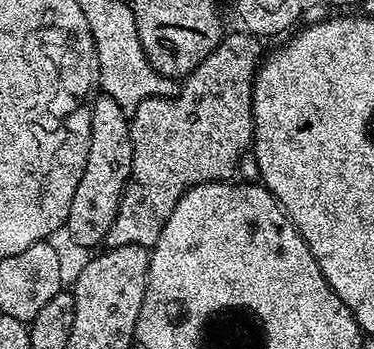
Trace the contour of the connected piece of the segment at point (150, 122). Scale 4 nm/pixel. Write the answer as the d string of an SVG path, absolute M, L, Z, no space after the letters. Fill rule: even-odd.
M246 31L238 32L228 32L219 46L182 82L178 92L170 97L145 99L130 114L133 163L117 207L117 219L113 219L113 227L109 227L106 248L140 245L150 250L157 239L161 239L161 227L165 227L169 215L173 215L173 207L177 207L189 190L214 181L231 181L238 174L243 154L253 145L251 85L261 61L260 38Z

